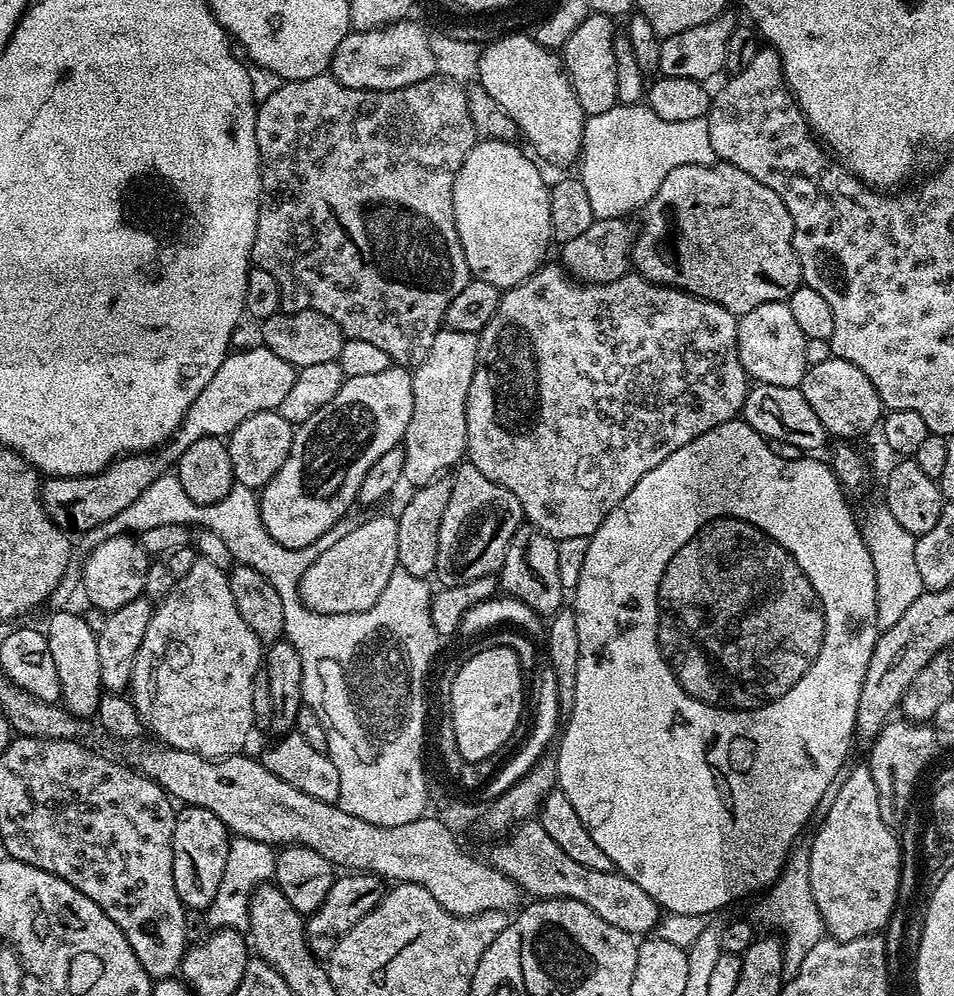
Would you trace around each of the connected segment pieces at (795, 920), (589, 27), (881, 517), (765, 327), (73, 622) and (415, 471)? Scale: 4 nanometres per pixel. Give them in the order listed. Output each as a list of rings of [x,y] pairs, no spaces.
[[[798,844],[793,847],[777,882],[771,887],[766,894],[769,895],[758,908],[758,918],[764,925],[788,930],[784,960],[784,973],[788,976],[795,975],[811,947],[824,936],[824,921],[817,910],[813,892],[810,890],[809,850],[810,846],[806,844],[803,846]]]
[[[590,14],[574,34],[564,43],[562,59],[564,70],[572,80],[574,94],[582,106],[585,117],[606,114],[606,110],[616,107],[618,101],[617,79],[615,78],[614,42],[618,35],[612,29],[613,17]]]
[[[880,508],[874,514],[868,515],[860,525],[863,540],[870,552],[871,561],[874,562],[877,629],[884,631],[894,626],[914,599],[925,591],[915,558],[917,537],[912,536],[908,530],[902,529],[887,508]]]
[[[775,300],[766,302],[762,306],[754,306],[754,310],[737,319],[736,329],[738,358],[753,381],[799,388],[809,366],[806,362],[808,337],[802,334],[794,314],[790,314],[787,302]]]
[[[56,610],[51,615],[45,636],[58,672],[63,707],[76,719],[84,720],[86,716],[93,717],[97,713],[103,691],[96,633],[86,624],[83,615],[74,614],[72,610]]]
[[[444,328],[434,338],[430,354],[421,364],[415,365],[412,372],[414,390],[414,410],[410,422],[404,431],[402,447],[404,449],[404,480],[412,486],[429,484],[431,480],[443,477],[444,472],[455,469],[465,459],[468,447],[468,395],[470,382],[474,378],[476,359],[478,358],[478,336],[475,332],[459,332]]]

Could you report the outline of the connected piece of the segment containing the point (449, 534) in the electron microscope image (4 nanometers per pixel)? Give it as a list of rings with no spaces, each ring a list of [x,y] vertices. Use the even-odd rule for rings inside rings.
[[[461,463],[455,469],[451,482],[450,502],[446,502],[446,514],[442,514],[442,526],[438,530],[438,558],[434,573],[435,579],[440,579],[439,583],[446,588],[462,586],[466,582],[474,582],[474,578],[495,573],[503,561],[509,542],[524,520],[524,511],[518,498],[514,498],[514,494],[510,494],[510,490],[498,482],[486,478],[486,474],[482,474],[482,470],[475,468],[472,463]]]

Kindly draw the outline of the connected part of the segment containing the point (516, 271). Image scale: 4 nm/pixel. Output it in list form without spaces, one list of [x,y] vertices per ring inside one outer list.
[[[481,139],[462,162],[452,191],[454,222],[462,250],[466,254],[469,273],[475,279],[490,282],[490,286],[501,290],[520,284],[541,267],[546,260],[544,255],[548,252],[548,244],[553,243],[549,185],[544,185],[544,176],[536,169],[537,161],[527,151],[524,153],[520,146],[519,143],[507,140]]]

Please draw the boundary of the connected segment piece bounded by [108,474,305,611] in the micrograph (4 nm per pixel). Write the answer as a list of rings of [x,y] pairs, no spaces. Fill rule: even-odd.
[[[165,474],[159,476],[150,486],[146,486],[146,490],[142,490],[142,494],[138,494],[138,498],[134,498],[134,502],[130,502],[130,506],[126,506],[126,510],[121,510],[115,518],[110,518],[108,528],[112,528],[112,532],[117,536],[122,536],[120,528],[127,528],[130,534],[141,534],[156,526],[170,523],[187,526],[200,524],[196,526],[218,534],[218,538],[222,538],[222,542],[226,542],[226,546],[230,546],[233,561],[236,564],[252,567],[258,574],[264,575],[264,568],[260,568],[260,564],[256,564],[256,560],[272,560],[272,572],[266,573],[265,578],[273,584],[279,597],[282,598],[283,609],[285,611],[302,610],[305,607],[304,601],[300,598],[302,568],[301,565],[296,565],[297,549],[282,546],[278,542],[274,542],[274,538],[270,538],[270,534],[262,522],[260,497],[253,489],[233,483],[226,498],[213,504],[195,504],[186,494],[186,490],[182,490],[175,475]],[[268,544],[272,544],[272,556],[268,556]]]

